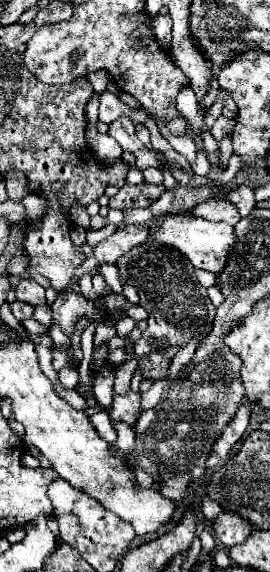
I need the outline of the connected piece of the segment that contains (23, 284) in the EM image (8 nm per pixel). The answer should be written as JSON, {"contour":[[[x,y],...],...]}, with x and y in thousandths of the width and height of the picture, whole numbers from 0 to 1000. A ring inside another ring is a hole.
{"contour":[[[81,486],[59,500],[59,521],[74,528],[96,528],[111,535],[141,535],[141,531],[170,531],[170,517],[163,517],[163,503],[148,497],[133,497],[111,486]]]}

